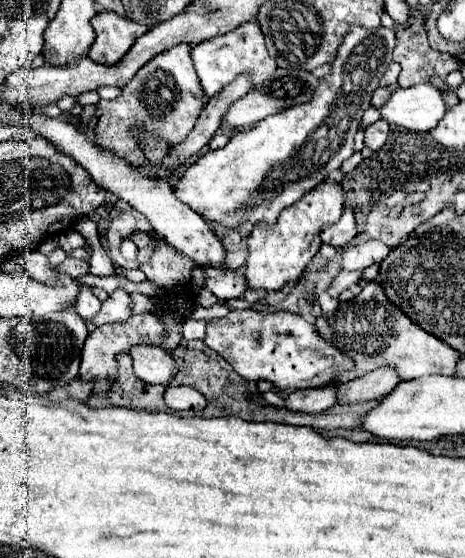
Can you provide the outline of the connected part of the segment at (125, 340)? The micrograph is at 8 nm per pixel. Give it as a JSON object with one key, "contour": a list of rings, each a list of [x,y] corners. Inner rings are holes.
{"contour":[[[128,320],[128,322],[114,322],[114,324],[106,324],[106,326],[98,326],[96,330],[90,332],[90,336],[86,338],[84,350],[82,350],[82,364],[80,364],[80,380],[86,382],[94,382],[92,388],[92,396],[88,400],[88,404],[92,408],[110,408],[112,404],[106,400],[106,394],[112,388],[112,382],[116,380],[116,372],[118,372],[118,362],[116,356],[130,352],[130,348],[134,344],[158,344],[162,346],[162,332],[164,328],[160,328],[160,320]]]}

